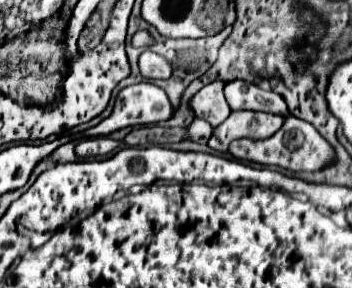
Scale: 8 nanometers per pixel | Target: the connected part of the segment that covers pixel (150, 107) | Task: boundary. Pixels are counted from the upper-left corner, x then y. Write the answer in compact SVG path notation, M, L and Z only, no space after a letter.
M143 81L131 87L125 87L113 107L113 113L103 119L97 127L84 132L85 137L92 138L111 135L113 131L137 125L155 125L171 119L175 113L167 95L161 87Z

